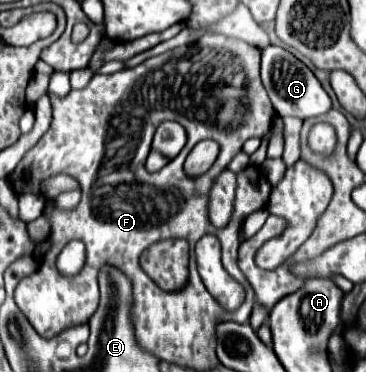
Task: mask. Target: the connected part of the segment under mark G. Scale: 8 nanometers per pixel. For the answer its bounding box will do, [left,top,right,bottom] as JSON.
[261,45,331,119]

